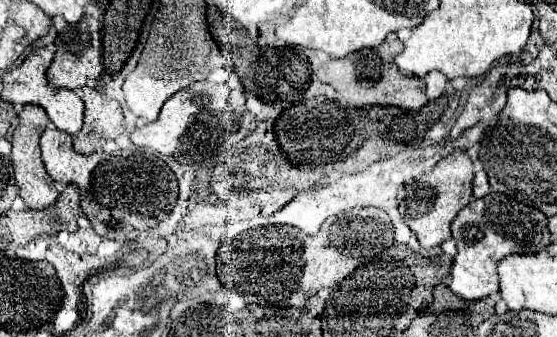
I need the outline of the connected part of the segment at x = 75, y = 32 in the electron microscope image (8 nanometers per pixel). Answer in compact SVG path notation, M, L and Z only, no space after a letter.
M84 16L78 24L64 28L64 32L56 38L56 46L58 46L58 50L56 50L54 60L46 74L46 78L50 80L50 86L76 90L76 88L86 86L88 80L94 80L102 74L104 66L102 66L102 58L100 58L100 50L102 50L100 20L96 20L92 16Z

